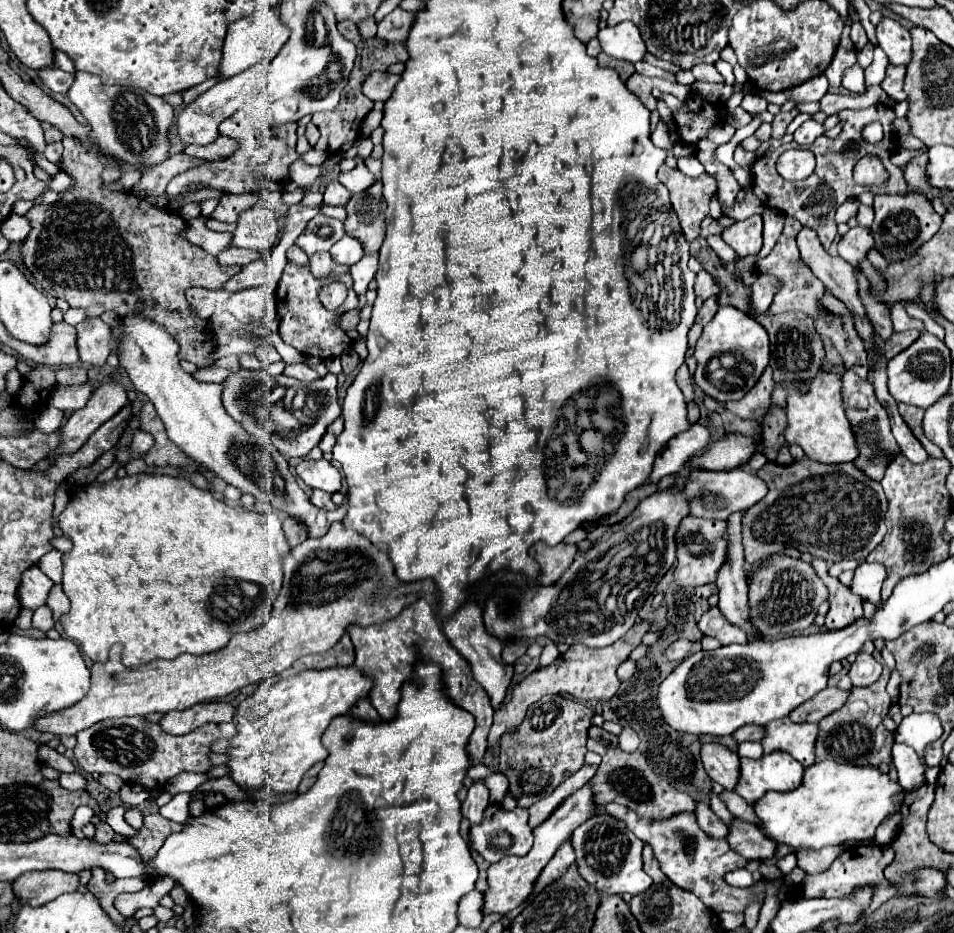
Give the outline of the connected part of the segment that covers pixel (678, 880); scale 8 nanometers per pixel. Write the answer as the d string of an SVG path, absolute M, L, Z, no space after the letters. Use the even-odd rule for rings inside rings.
M607 804L605 812L623 820L635 836L639 836L643 842L651 844L655 858L661 864L663 874L675 886L697 894L711 911L716 914L723 911L743 912L747 908L747 904L751 902L751 896L753 896L751 892L733 888L723 878L729 870L743 868L749 860L735 854L735 850L731 850L725 840L719 842L719 840L707 838L707 834L703 834L703 830L699 830L695 814L675 814L675 818L667 818L663 822L647 822L647 818L639 818L637 814L633 814L633 810L627 810L625 806L619 806L619 804Z

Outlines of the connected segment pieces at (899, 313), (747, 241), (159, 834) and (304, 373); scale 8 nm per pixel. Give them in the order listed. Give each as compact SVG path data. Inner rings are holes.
M903 304L891 306L891 320L893 320L895 332L905 332L905 330L911 330L911 328L923 330L923 322L911 318L911 316L905 312L905 306L903 306Z
M759 214L735 222L733 226L723 230L723 240L735 250L737 258L757 256L763 246L763 220Z
M151 814L151 816L145 816L143 828L133 838L129 838L129 842L131 842L131 846L137 848L143 862L147 862L147 860L155 858L157 850L165 842L165 838L179 830L183 830L183 824L171 822L171 820L163 818L161 814Z
M289 364L289 366L285 368L285 376L297 378L297 380L301 380L301 382L315 382L315 380L321 378L321 376L319 376L315 370L311 370L307 364Z

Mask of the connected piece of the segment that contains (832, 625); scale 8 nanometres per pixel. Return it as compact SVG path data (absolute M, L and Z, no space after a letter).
M813 558L811 566L815 568L819 578L829 588L831 610L825 620L827 630L839 630L839 628L845 628L845 626L853 624L855 620L863 618L863 600L857 594L853 594L851 588L843 586L837 578L831 578L827 574L827 562L821 558Z

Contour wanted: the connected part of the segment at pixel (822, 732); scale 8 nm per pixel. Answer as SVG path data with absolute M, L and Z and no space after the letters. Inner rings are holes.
M868 638L865 641L865 643L863 644L862 648L859 650L858 653L849 655L846 658L847 661L850 664L852 664L856 660L857 654L859 654L861 652L865 652L865 653L868 653L868 654L872 654L873 653L874 658L878 662L880 662L882 664L883 670L882 670L882 673L881 673L881 678L879 678L879 680L877 680L877 682L875 682L875 684L873 684L873 686L869 686L869 688L857 688L857 690L853 690L853 692L851 692L851 694L849 694L849 698L847 698L847 702L845 702L845 706L843 706L843 708L841 708L841 710L837 710L837 712L833 712L833 714L829 714L829 716L825 716L825 718L823 718L823 720L821 720L821 722L819 722L819 738L817 738L817 744L815 744L815 752L817 752L817 760L827 760L827 758L835 758L835 760L839 760L839 762L849 762L849 764L853 764L853 766L879 766L879 764L881 764L881 762L887 762L887 764L889 764L889 760L891 760L891 758L889 758L889 756L891 756L891 746L893 746L893 734L891 734L891 732L889 732L889 730L887 730L887 728L885 728L885 726L883 726L883 716L885 716L885 714L887 714L887 712L889 712L889 706L891 706L891 698L889 698L889 694L887 694L887 690L886 690L886 686L887 686L887 682L889 682L889 674L891 674L891 670L889 670L889 668L887 668L887 666L886 666L886 664L885 664L885 662L883 660L883 657L881 655L881 652L879 650L875 649L875 646L873 644L873 640L871 638Z

